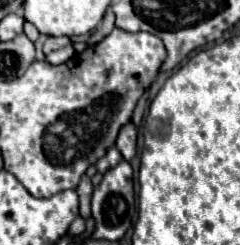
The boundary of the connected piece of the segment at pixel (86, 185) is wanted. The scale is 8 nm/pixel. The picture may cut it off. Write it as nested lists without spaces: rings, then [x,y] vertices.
[[[82,176],[76,192],[80,196],[80,214],[84,218],[88,218],[90,216],[90,198],[92,198],[92,182],[88,176]]]

